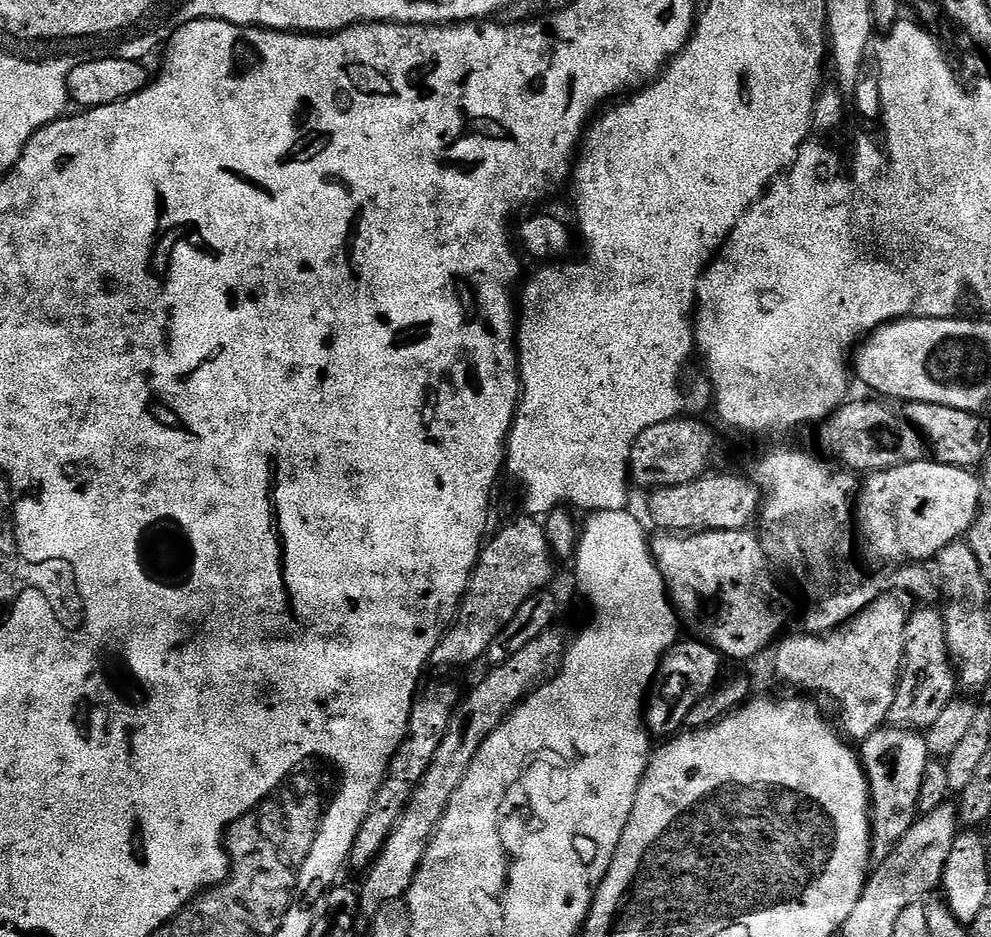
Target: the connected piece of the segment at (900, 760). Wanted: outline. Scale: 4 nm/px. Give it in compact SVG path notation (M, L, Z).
M885 726L863 741L862 756L870 777L874 805L874 856L881 862L902 842L903 836L918 819L921 811L919 794L930 765L928 742L919 731Z

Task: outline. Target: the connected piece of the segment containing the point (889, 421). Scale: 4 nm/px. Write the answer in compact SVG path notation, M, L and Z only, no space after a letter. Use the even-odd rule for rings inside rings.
M876 398L871 399L845 402L819 425L820 444L829 452L827 455L837 456L847 469L856 474L881 472L887 468L902 466L906 462L925 459L926 441L917 428L897 409L895 412L894 409L887 408L892 407L887 403Z

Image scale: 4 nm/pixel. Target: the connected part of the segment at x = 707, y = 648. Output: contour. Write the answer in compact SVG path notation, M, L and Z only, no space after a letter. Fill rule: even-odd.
M695 639L677 642L660 662L660 670L656 673L646 701L646 723L653 737L675 737L686 725L686 714L690 714L696 703L717 687L721 653L703 639Z

